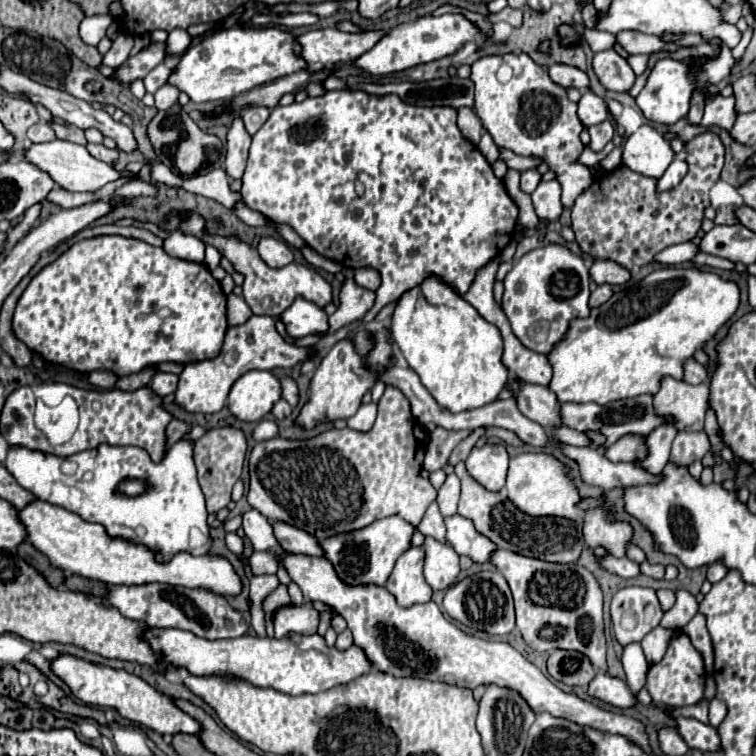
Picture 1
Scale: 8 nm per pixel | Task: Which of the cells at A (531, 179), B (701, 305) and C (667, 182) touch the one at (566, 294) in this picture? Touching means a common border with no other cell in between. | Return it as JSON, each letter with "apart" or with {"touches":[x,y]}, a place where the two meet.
{"A":"apart","B":{"touches":[569,328]},"C":"apart"}

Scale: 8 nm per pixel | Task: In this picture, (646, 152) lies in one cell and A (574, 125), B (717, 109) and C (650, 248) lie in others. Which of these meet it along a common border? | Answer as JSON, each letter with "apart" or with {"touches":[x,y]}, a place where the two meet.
{"A":"apart","B":"apart","C":{"touches":[639,173]}}

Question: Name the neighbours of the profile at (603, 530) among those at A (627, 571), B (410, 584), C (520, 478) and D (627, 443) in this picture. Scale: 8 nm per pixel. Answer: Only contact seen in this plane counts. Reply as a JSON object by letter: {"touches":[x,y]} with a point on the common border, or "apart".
{"A":{"touches":[616,556]},"B":"apart","C":{"touches":[583,511]},"D":"apart"}

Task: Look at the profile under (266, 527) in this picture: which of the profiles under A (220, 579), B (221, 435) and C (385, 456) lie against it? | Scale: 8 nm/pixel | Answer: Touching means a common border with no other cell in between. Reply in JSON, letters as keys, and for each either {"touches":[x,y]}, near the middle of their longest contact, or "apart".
{"A":"apart","B":"apart","C":{"touches":[261,513]}}

